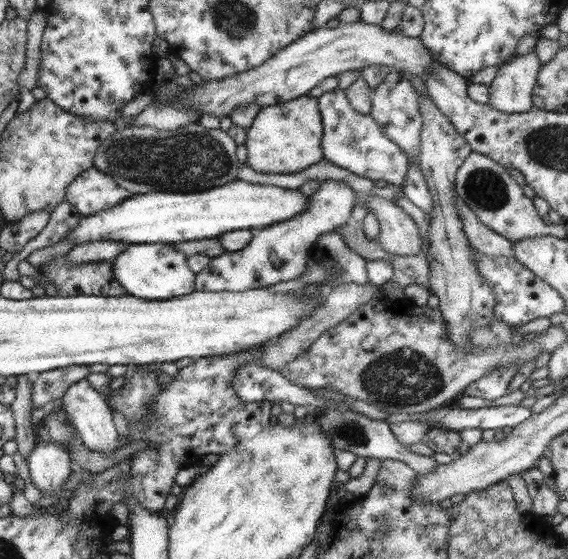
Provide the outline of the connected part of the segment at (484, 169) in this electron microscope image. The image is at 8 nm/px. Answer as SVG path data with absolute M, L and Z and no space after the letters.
M471 153L463 165L457 169L455 175L455 197L479 219L483 227L489 227L493 233L509 239L511 243L529 239L529 237L543 237L551 235L551 225L545 225L541 217L533 209L533 199L523 195L523 189L507 175L503 165L495 163L493 159Z

